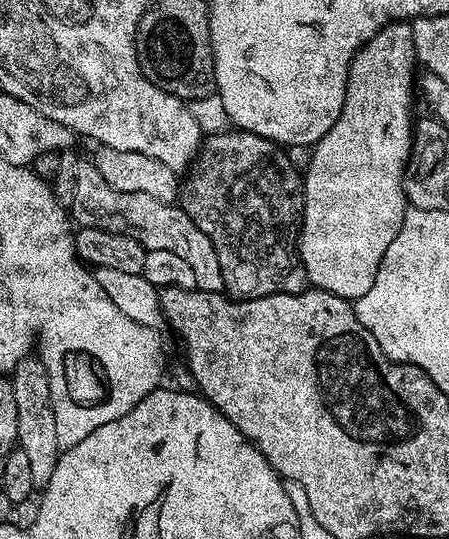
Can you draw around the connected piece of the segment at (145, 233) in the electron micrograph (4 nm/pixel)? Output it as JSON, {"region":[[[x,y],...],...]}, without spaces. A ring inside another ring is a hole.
{"region":[[[79,159],[76,166],[76,191],[69,211],[83,228],[128,234],[139,240],[147,252],[172,250],[172,254],[180,254],[180,258],[184,258],[184,262],[188,262],[188,266],[192,266],[192,271],[196,273],[196,282],[201,291],[223,291],[224,274],[220,270],[220,258],[216,258],[216,250],[208,234],[204,234],[204,230],[200,230],[200,226],[196,226],[196,222],[188,218],[182,207],[156,202],[156,198],[148,194],[128,194],[113,189],[89,159]]]}

